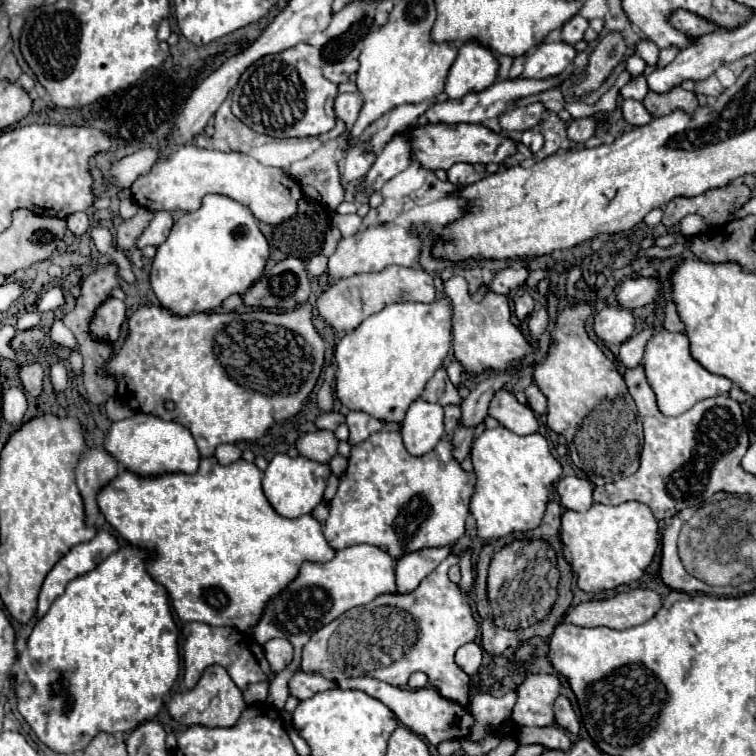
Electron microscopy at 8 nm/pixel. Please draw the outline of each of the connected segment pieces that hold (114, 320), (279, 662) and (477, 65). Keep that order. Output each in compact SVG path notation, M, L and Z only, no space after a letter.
M108 299L102 307L98 307L98 319L94 319L94 327L90 327L90 331L94 331L98 339L110 339L114 343L120 335L124 317L126 317L124 303L120 299Z
M270 639L264 645L264 655L270 663L272 673L280 673L282 669L286 669L294 657L294 647L288 639Z
M470 39L458 49L458 57L450 67L444 91L448 99L460 99L470 91L484 91L496 81L496 75L496 55L476 39Z

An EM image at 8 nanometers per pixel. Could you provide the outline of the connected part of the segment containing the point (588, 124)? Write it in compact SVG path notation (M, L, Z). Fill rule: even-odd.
M582 117L582 119L572 119L570 127L568 127L568 137L574 141L574 143L584 143L588 141L594 131L596 131L596 125L598 121L594 117Z

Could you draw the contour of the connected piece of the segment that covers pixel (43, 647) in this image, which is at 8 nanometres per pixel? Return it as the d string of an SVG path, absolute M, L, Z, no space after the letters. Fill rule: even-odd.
M124 545L116 553L112 553L108 559L104 559L96 569L92 569L86 575L80 575L74 581L70 581L66 585L64 595L60 595L52 603L52 607L48 609L48 613L36 623L36 627L30 633L28 647L18 657L18 673L16 673L18 711L28 721L28 725L38 735L38 739L42 743L46 743L56 753L80 753L80 751L86 749L86 745L90 743L90 739L94 739L94 735L98 735L100 731L114 733L114 735L116 733L128 733L128 731L136 729L138 725L154 719L160 713L160 707L164 703L166 691L170 691L170 687L174 685L174 681L176 681L176 677L180 673L178 629L176 629L176 623L174 623L174 617L172 617L172 611L170 611L168 591L160 583L156 583L150 577L150 573L148 573L148 561L150 561L150 557L152 557L150 549L136 547L136 545ZM34 661L40 661L40 669L34 669Z

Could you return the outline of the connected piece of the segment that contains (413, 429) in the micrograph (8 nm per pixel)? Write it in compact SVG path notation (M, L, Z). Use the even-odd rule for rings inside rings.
M416 399L400 427L406 449L412 455L428 453L444 435L444 409L438 403Z

